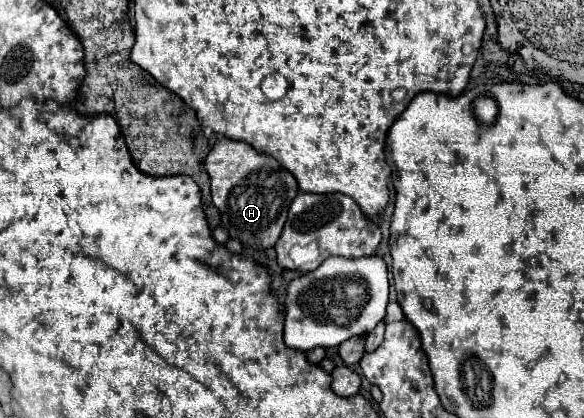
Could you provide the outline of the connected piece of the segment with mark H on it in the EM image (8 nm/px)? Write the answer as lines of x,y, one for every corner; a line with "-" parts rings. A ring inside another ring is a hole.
220,138
214,144
214,148
210,150
210,154
206,158
206,170
212,180
212,202
220,210
222,226
228,228
230,238
240,238
244,242
244,246
250,246
256,250
274,246
282,234
290,202
298,194
296,178
282,164
278,164
272,156
254,150
254,146
250,146
246,142
230,140
230,138

